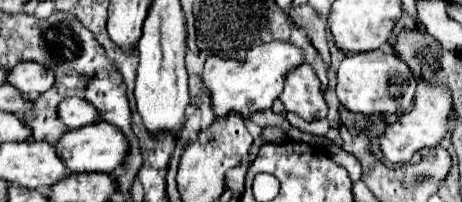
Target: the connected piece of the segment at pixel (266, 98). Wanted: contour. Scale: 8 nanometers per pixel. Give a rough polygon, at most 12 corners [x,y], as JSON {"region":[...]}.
{"region":[[287,40],[247,60],[207,58],[217,116],[271,108],[285,74],[305,62]]}

